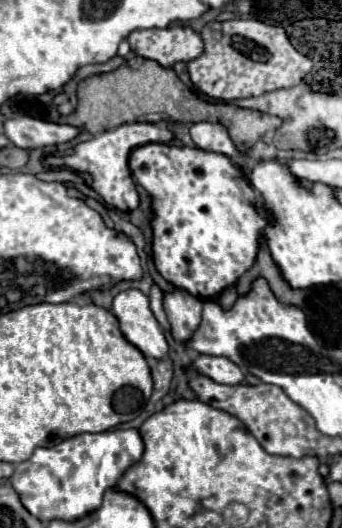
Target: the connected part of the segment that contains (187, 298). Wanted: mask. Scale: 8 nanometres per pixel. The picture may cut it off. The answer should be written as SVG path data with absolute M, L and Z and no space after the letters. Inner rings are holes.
M174 288L172 292L164 292L164 310L172 324L174 340L184 342L200 324L202 300L194 298L184 288Z

